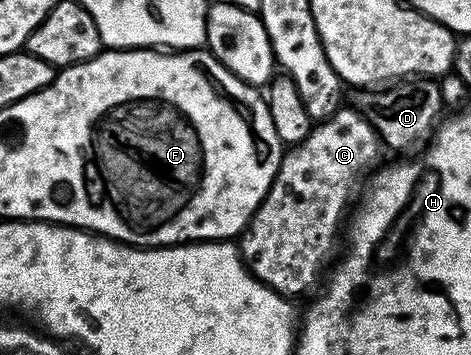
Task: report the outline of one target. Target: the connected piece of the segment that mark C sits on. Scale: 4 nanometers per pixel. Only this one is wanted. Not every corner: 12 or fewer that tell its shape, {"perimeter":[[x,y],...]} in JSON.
{"perimeter":[[340,106],[252,215],[254,272],[285,298],[315,286],[380,133]]}

